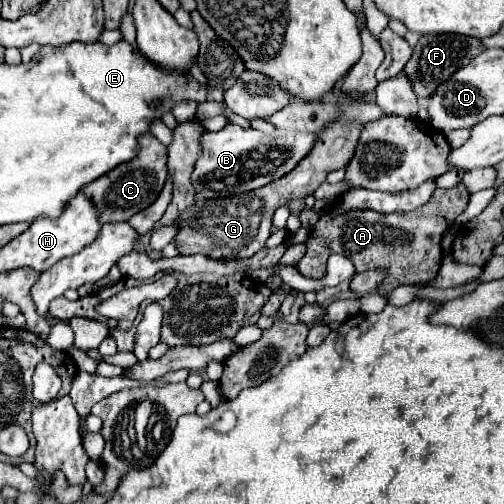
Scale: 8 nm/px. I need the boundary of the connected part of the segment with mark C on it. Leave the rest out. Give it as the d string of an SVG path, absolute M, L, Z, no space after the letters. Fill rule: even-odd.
M144 133L140 135L140 149L132 161L118 165L116 169L112 169L112 173L106 173L104 177L98 177L96 181L92 181L92 185L84 185L80 193L84 193L96 205L102 217L100 219L102 225L128 221L132 215L144 211L148 205L152 205L152 201L156 201L168 177L166 159L168 159L166 147L154 135Z

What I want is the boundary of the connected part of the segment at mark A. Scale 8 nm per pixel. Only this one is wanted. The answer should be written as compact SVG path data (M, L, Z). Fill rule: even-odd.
M458 183L454 189L448 191L436 189L432 199L424 207L410 213L382 215L376 211L354 211L350 215L338 215L338 217L322 215L314 231L310 233L310 239L306 243L308 251L300 259L298 271L306 277L320 279L326 273L328 255L342 253L354 263L358 273L386 267L388 277L380 287L380 293L384 295L388 295L392 289L400 285L432 281L442 261L442 249L440 249L442 235L454 223L454 219L466 209L468 201L470 201L468 189L464 187L464 183Z

